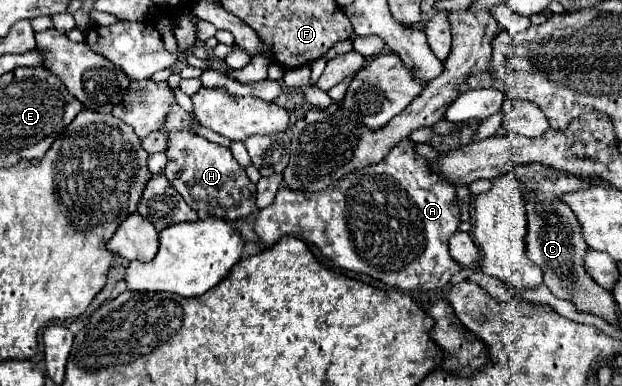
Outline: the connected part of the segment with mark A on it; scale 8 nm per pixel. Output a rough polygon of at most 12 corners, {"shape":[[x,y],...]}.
{"shape":[[403,139],[325,191],[259,209],[341,269],[403,291],[463,269],[455,187]]}

